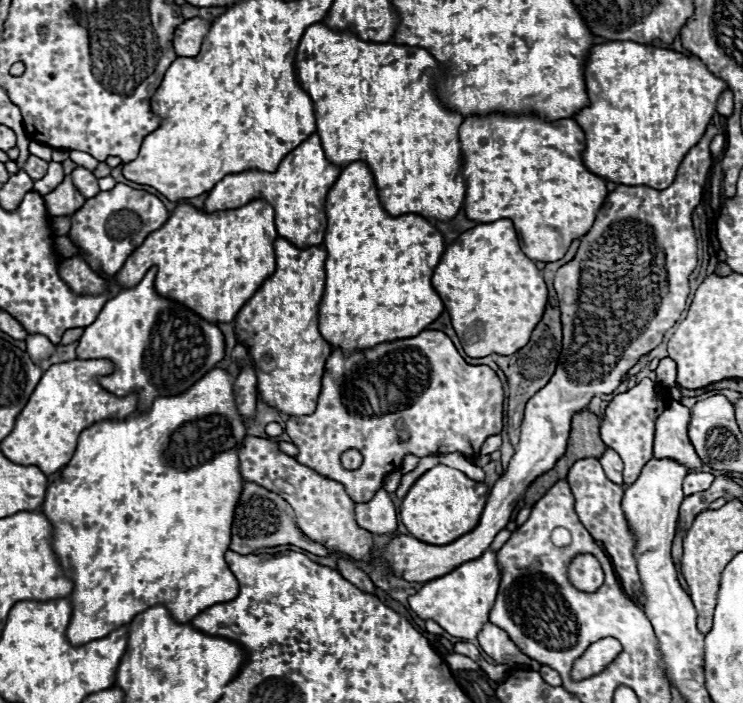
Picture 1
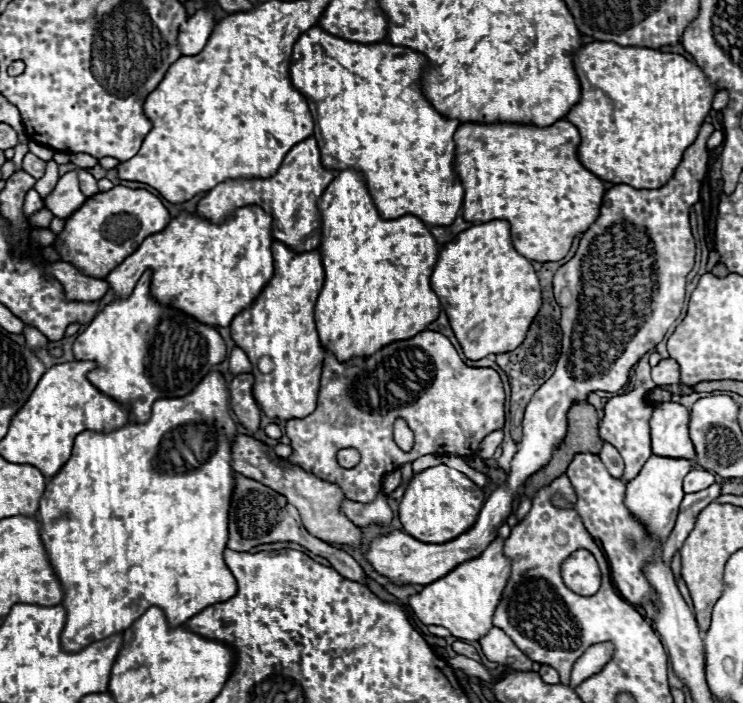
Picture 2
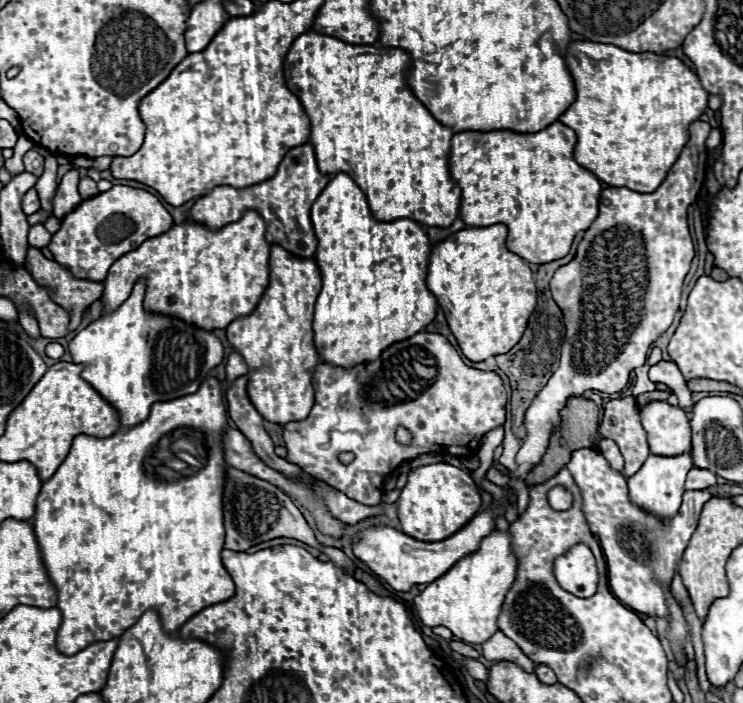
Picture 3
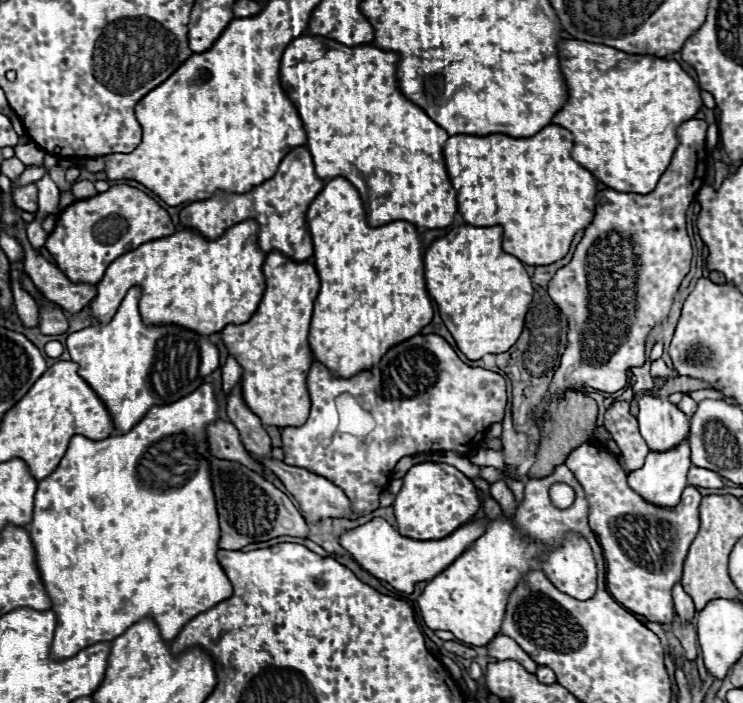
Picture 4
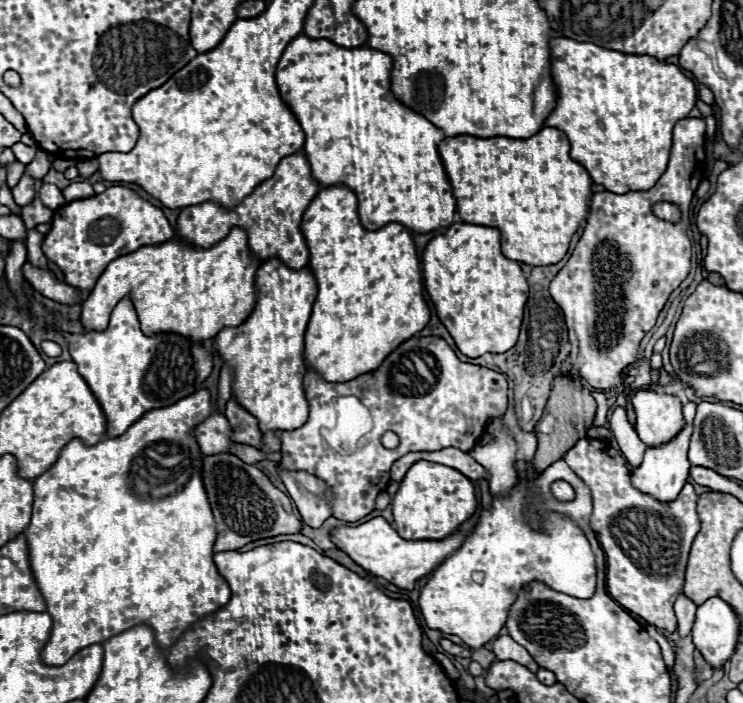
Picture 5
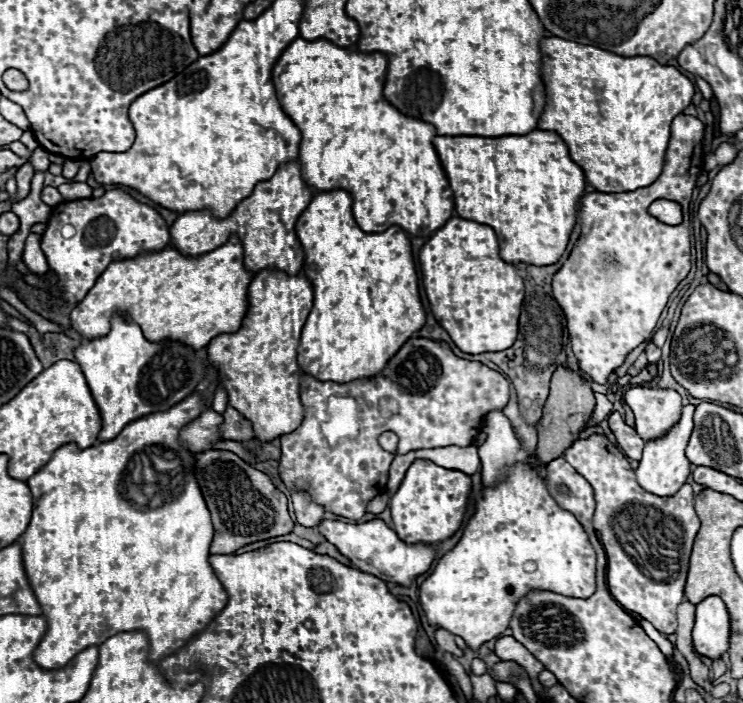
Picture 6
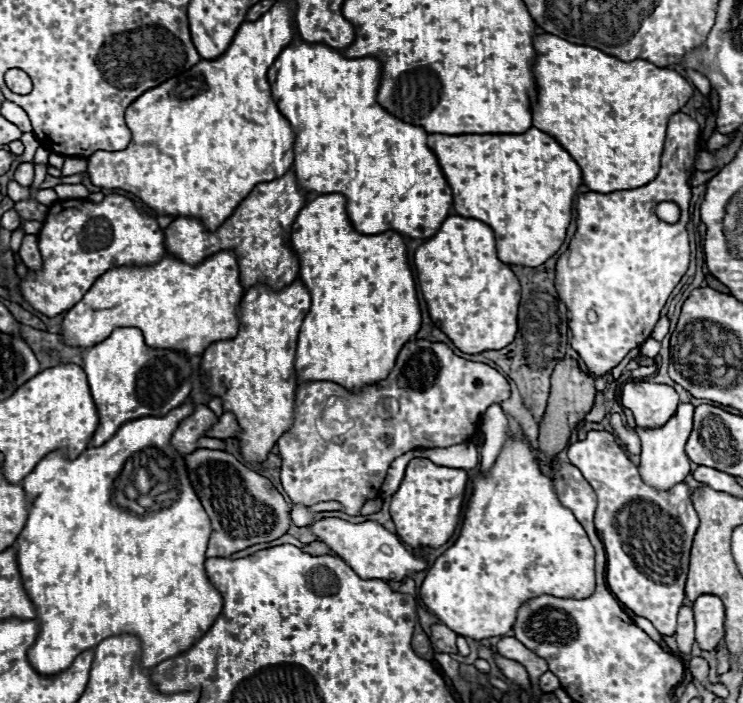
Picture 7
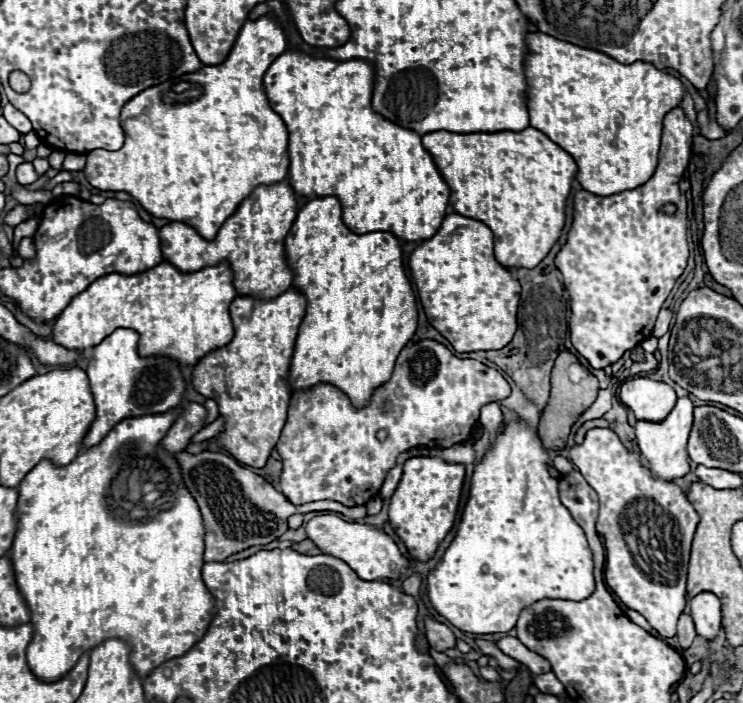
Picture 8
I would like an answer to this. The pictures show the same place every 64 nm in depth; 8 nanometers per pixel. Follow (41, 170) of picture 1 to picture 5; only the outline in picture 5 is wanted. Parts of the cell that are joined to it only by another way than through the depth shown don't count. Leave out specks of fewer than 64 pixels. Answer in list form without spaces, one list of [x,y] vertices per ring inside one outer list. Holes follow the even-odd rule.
[[[16,142],[16,144],[10,146],[10,148],[12,148],[12,152],[14,152],[14,156],[16,156],[18,162],[22,162],[22,164],[30,164],[30,162],[34,160],[34,154],[36,154],[34,148],[30,148],[30,146],[22,144],[22,142]]]

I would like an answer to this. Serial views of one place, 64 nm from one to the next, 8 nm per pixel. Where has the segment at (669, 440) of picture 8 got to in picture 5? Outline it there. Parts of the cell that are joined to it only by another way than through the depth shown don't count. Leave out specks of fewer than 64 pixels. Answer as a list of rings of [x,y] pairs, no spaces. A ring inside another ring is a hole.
[[[694,402],[684,404],[684,422],[686,422],[684,428],[670,442],[646,448],[642,464],[632,472],[632,484],[640,492],[646,492],[646,494],[650,494],[650,496],[654,496],[656,500],[662,500],[662,502],[670,502],[670,500],[674,500],[678,496],[678,492],[682,490],[682,486],[688,480],[690,462],[686,458],[686,454],[688,454],[686,448],[688,448],[688,442],[690,442],[693,431],[694,412],[696,412],[696,404]]]

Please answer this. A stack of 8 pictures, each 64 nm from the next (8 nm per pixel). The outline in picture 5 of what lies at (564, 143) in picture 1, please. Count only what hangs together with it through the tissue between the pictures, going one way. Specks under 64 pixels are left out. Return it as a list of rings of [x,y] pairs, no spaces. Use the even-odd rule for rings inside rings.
[[[542,128],[530,138],[476,138],[462,134],[444,138],[438,150],[454,190],[460,218],[470,224],[498,228],[502,236],[502,254],[506,258],[530,266],[550,266],[566,256],[572,234],[586,220],[592,180],[588,172],[570,158],[570,142],[562,130]]]

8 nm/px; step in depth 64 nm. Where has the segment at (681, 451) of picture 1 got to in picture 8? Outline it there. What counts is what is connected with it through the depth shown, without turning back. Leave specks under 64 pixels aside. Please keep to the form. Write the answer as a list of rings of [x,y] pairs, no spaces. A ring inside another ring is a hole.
[[[646,376],[626,380],[620,386],[622,404],[634,410],[638,420],[664,420],[670,414],[670,408],[674,408],[676,398],[676,392],[668,384]]]

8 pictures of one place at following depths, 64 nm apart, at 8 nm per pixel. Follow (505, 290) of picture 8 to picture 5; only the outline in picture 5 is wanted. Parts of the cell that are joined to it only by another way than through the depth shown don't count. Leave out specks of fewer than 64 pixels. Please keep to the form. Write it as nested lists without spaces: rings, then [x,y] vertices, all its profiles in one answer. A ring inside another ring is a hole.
[[[454,222],[444,234],[434,236],[422,254],[424,288],[436,308],[436,316],[454,338],[458,350],[470,358],[478,358],[486,352],[510,350],[520,332],[524,306],[528,300],[528,282],[522,276],[520,264],[508,260],[500,252],[500,232],[490,226]]]

